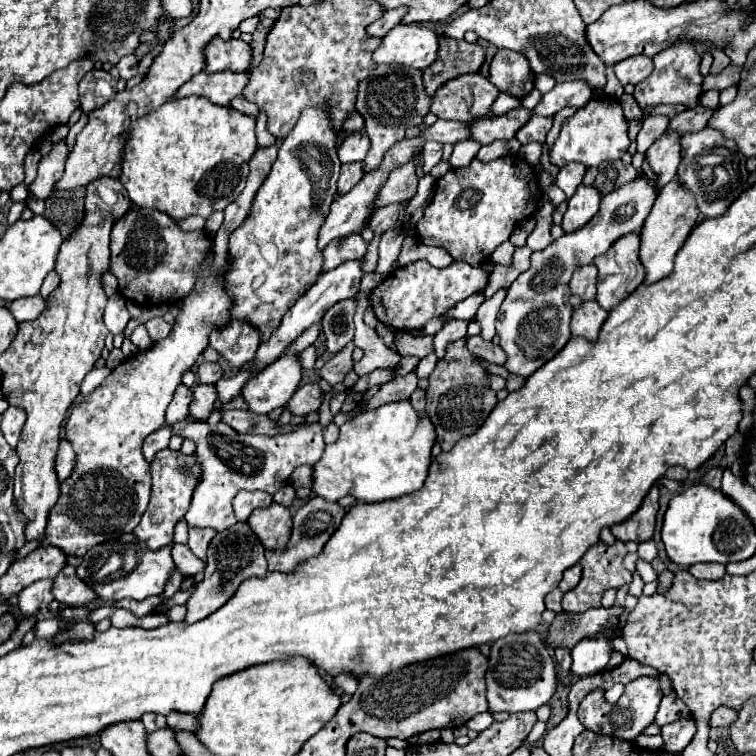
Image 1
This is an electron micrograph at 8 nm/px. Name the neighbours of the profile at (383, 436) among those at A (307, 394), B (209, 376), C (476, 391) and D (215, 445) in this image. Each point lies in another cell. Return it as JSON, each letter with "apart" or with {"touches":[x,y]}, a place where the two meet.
{"A":"apart","B":"apart","C":{"touches":[432,424]},"D":{"touches":[322,455]}}

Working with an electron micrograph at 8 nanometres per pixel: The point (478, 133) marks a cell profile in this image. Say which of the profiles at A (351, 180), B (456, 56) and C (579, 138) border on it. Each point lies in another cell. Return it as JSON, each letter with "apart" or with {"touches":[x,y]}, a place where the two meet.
{"A":"apart","B":"apart","C":"apart"}

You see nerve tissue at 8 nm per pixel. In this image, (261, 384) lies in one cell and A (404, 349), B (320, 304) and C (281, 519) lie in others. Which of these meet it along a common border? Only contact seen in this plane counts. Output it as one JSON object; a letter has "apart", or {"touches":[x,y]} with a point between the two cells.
{"A":"apart","B":{"touches":[272,363]},"C":"apart"}

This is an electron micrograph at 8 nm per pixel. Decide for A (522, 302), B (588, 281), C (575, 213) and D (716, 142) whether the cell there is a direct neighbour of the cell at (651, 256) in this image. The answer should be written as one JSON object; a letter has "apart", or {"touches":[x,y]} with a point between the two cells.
{"A":{"touches":[650,211]},"B":"apart","C":"apart","D":{"touches":[691,193]}}

